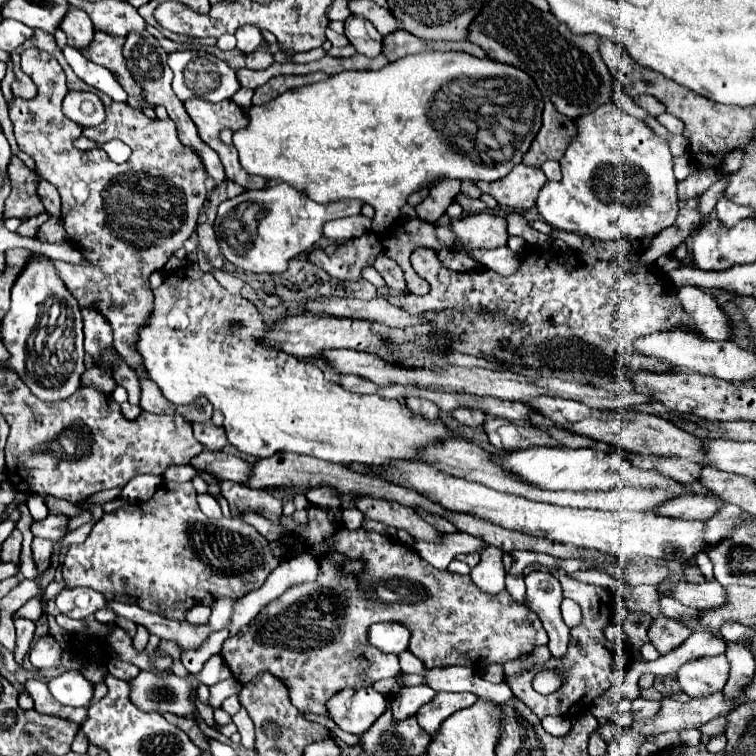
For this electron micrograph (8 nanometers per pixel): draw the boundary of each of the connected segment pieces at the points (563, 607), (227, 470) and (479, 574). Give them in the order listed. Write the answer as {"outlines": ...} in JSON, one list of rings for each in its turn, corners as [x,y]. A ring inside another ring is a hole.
{"outlines":[[[[564,600],[560,604],[560,614],[566,622],[566,626],[578,626],[582,622],[582,612],[580,612],[580,606],[574,602],[574,600]]],[[[200,452],[194,460],[192,460],[192,466],[194,468],[206,468],[208,472],[220,476],[220,478],[226,478],[226,480],[232,480],[232,482],[238,482],[238,484],[244,484],[248,478],[250,478],[250,472],[252,472],[252,464],[238,458],[238,456],[232,456],[232,454],[224,454],[224,452]]],[[[486,546],[486,552],[480,552],[480,564],[472,568],[472,580],[474,584],[486,592],[500,592],[504,588],[504,564],[502,564],[504,552],[496,546]]]]}

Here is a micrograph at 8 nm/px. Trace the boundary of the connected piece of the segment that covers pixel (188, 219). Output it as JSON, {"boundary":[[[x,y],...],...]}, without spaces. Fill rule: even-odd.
{"boundary":[[[34,30],[34,36],[12,52],[12,64],[16,74],[12,94],[20,98],[14,98],[10,118],[18,146],[36,160],[36,172],[40,178],[48,180],[60,192],[60,218],[64,222],[64,230],[72,246],[76,246],[84,258],[84,264],[80,266],[54,260],[58,278],[66,282],[66,288],[78,300],[80,308],[98,308],[98,312],[106,316],[114,332],[116,352],[122,354],[126,364],[134,364],[134,368],[142,372],[142,356],[134,352],[134,344],[138,340],[138,328],[146,324],[152,312],[152,288],[148,278],[152,272],[162,270],[168,258],[192,236],[198,212],[208,194],[206,170],[202,168],[200,158],[194,156],[190,148],[182,146],[176,134],[176,124],[170,118],[150,120],[148,116],[130,112],[126,104],[112,102],[108,96],[102,96],[102,100],[106,100],[104,108],[110,116],[106,116],[100,126],[84,128],[68,120],[62,112],[62,100],[68,88],[76,92],[90,90],[94,94],[98,90],[82,82],[72,72],[54,36],[48,32]],[[22,70],[38,86],[38,96],[37,87],[26,84],[26,74]],[[78,136],[88,136],[98,142],[118,138],[132,148],[132,156],[126,164],[116,164],[102,150],[80,152],[72,146],[72,140]]]}

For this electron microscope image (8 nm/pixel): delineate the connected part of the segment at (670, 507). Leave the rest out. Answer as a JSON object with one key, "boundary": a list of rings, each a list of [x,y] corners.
{"boundary":[[[680,496],[678,500],[664,502],[658,512],[682,520],[708,520],[722,504],[722,500],[710,500],[710,496]]]}

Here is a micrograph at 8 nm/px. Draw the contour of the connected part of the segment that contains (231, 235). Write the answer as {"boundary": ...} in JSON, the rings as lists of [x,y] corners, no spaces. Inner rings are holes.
{"boundary":[[[280,182],[264,190],[248,190],[232,200],[224,200],[218,208],[214,222],[216,238],[222,256],[254,274],[282,274],[288,270],[288,262],[310,250],[322,238],[322,226],[328,220],[360,214],[362,200],[336,200],[330,204],[316,204],[304,192]]]}

